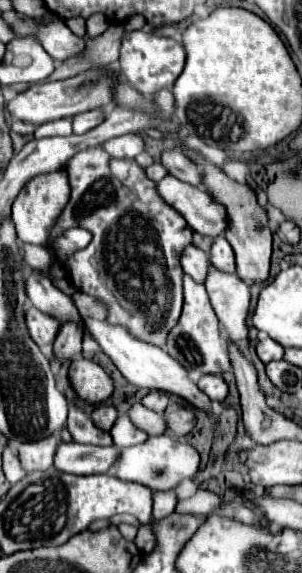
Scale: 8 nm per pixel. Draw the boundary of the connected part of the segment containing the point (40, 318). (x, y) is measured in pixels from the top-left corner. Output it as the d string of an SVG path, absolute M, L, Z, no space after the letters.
M26 304L24 318L26 318L26 326L28 326L28 332L30 332L32 340L34 340L42 350L48 350L50 344L54 342L54 338L56 338L56 332L58 332L60 322L58 322L54 316L38 310L38 308L32 306L32 304Z

